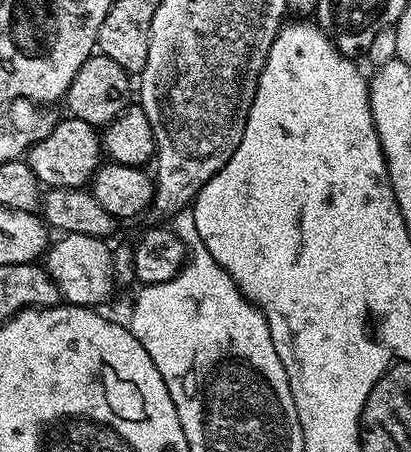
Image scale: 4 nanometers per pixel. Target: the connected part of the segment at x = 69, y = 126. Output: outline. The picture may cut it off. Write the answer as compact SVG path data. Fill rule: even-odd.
M70 115L64 116L64 118L64 121L56 120L49 133L27 150L25 160L44 186L77 189L86 186L90 182L91 178L95 176L95 170L101 164L101 137L96 126Z

